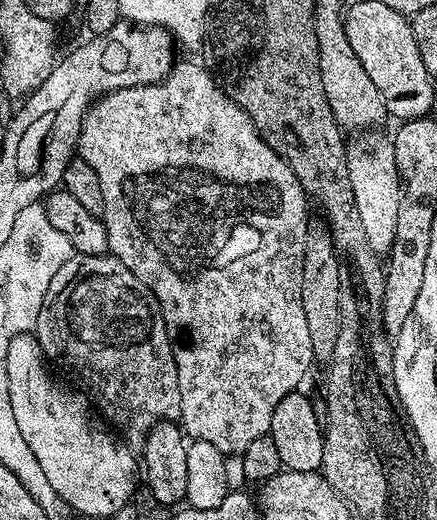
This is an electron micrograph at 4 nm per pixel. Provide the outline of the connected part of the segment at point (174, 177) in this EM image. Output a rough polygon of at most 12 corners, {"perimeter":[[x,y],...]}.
{"perimeter":[[209,67],[83,117],[183,433],[241,454],[315,363],[308,197]]}

